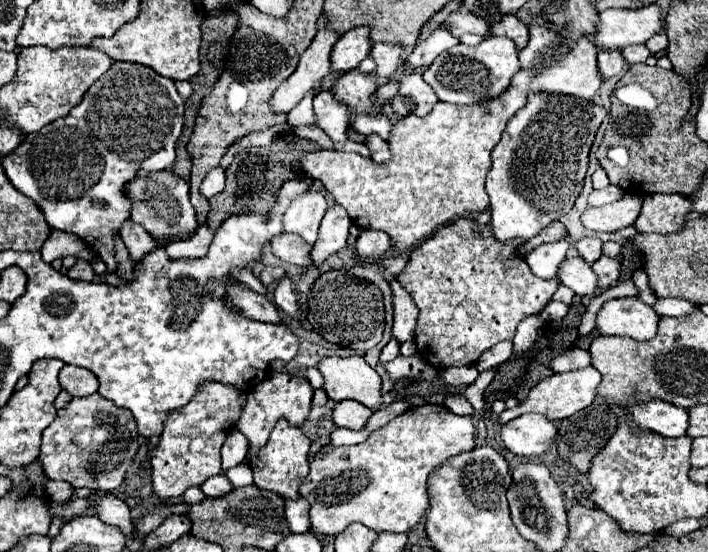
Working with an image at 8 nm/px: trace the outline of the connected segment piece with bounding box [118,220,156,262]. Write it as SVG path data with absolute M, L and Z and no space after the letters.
M124 220L118 234L124 240L126 248L130 250L132 260L136 260L136 262L142 260L156 246L154 240L152 240L152 236L140 224L136 224L134 220Z

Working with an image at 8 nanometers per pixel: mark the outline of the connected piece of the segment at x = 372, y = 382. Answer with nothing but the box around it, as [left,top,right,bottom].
[316,356,380,410]

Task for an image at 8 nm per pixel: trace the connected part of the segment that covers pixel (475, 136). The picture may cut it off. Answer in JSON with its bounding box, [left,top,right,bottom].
[302,14,602,252]

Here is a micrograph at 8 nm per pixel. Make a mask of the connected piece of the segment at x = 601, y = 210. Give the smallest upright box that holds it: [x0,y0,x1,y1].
[582,194,642,232]

